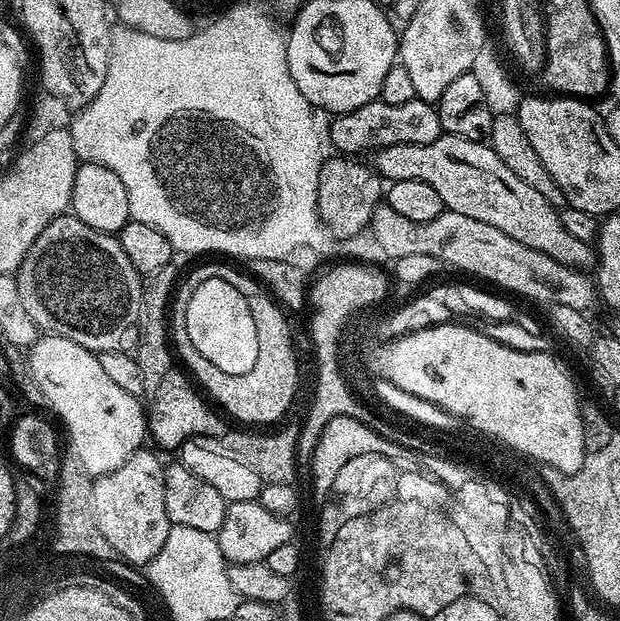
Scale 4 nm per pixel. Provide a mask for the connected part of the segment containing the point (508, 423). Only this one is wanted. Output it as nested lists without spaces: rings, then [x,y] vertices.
[[[454,321],[439,323],[436,327],[420,327],[418,331],[398,335],[386,342],[375,362],[376,374],[390,379],[399,389],[442,407],[450,415],[461,411],[461,415],[473,419],[476,427],[485,427],[485,431],[491,433],[495,429],[495,401],[497,415],[503,415],[505,403],[505,423],[495,434],[509,443],[517,443],[517,447],[521,447],[521,451],[529,451],[529,455],[549,459],[548,463],[563,473],[575,473],[575,469],[583,465],[587,452],[583,445],[582,400],[577,399],[577,387],[572,377],[545,351],[516,351],[487,337],[479,329],[473,328],[472,331],[469,327],[460,327],[459,323]]]

